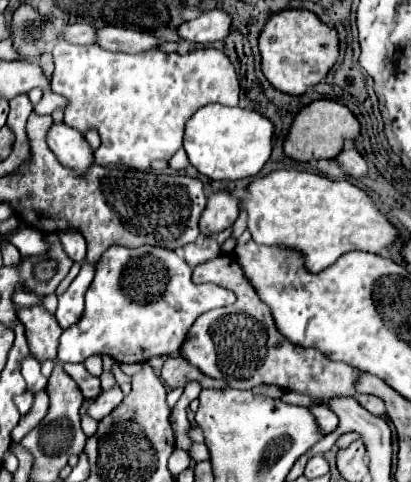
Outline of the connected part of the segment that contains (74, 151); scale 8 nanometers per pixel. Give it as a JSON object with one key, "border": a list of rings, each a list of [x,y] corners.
{"border":[[[65,123],[51,125],[47,133],[47,145],[65,167],[85,173],[93,165],[93,153],[85,137]]]}

